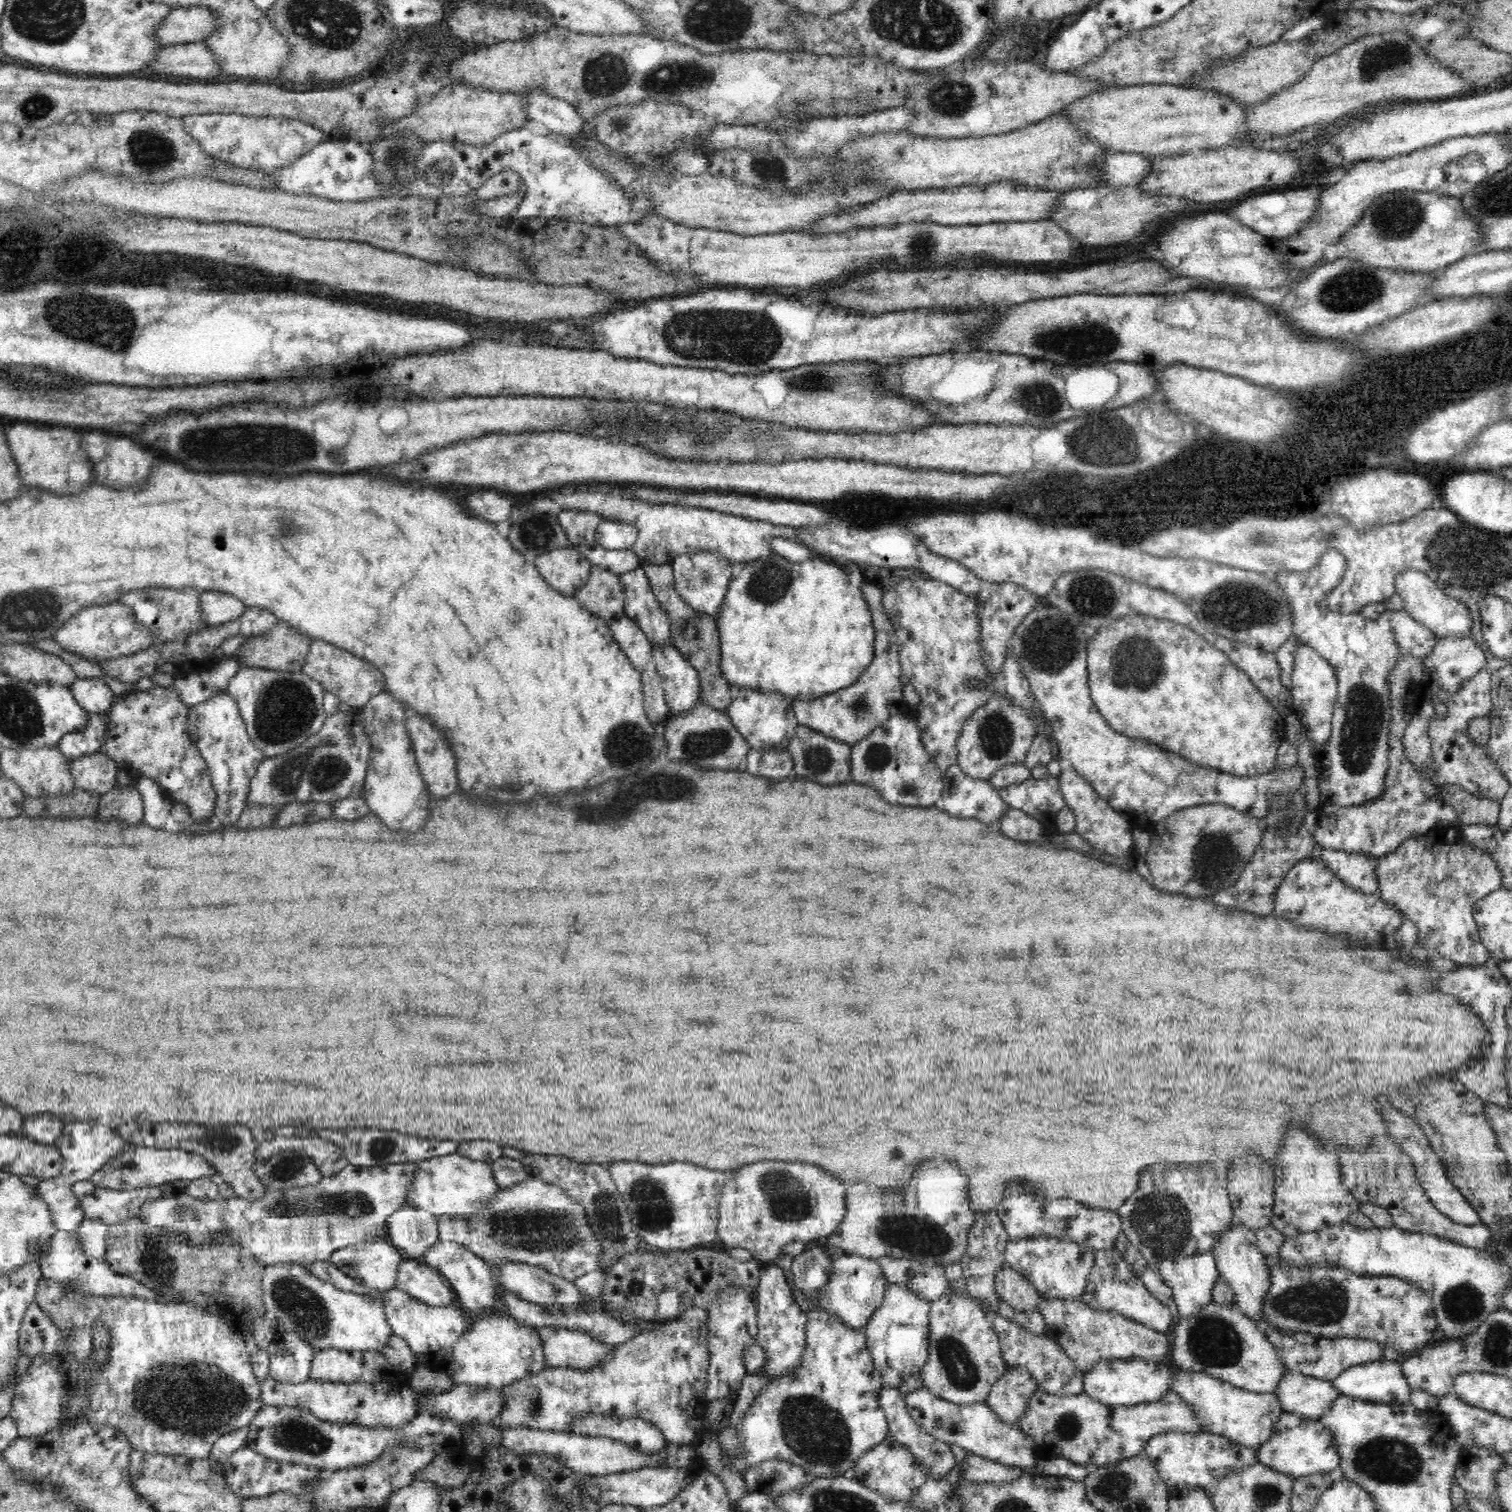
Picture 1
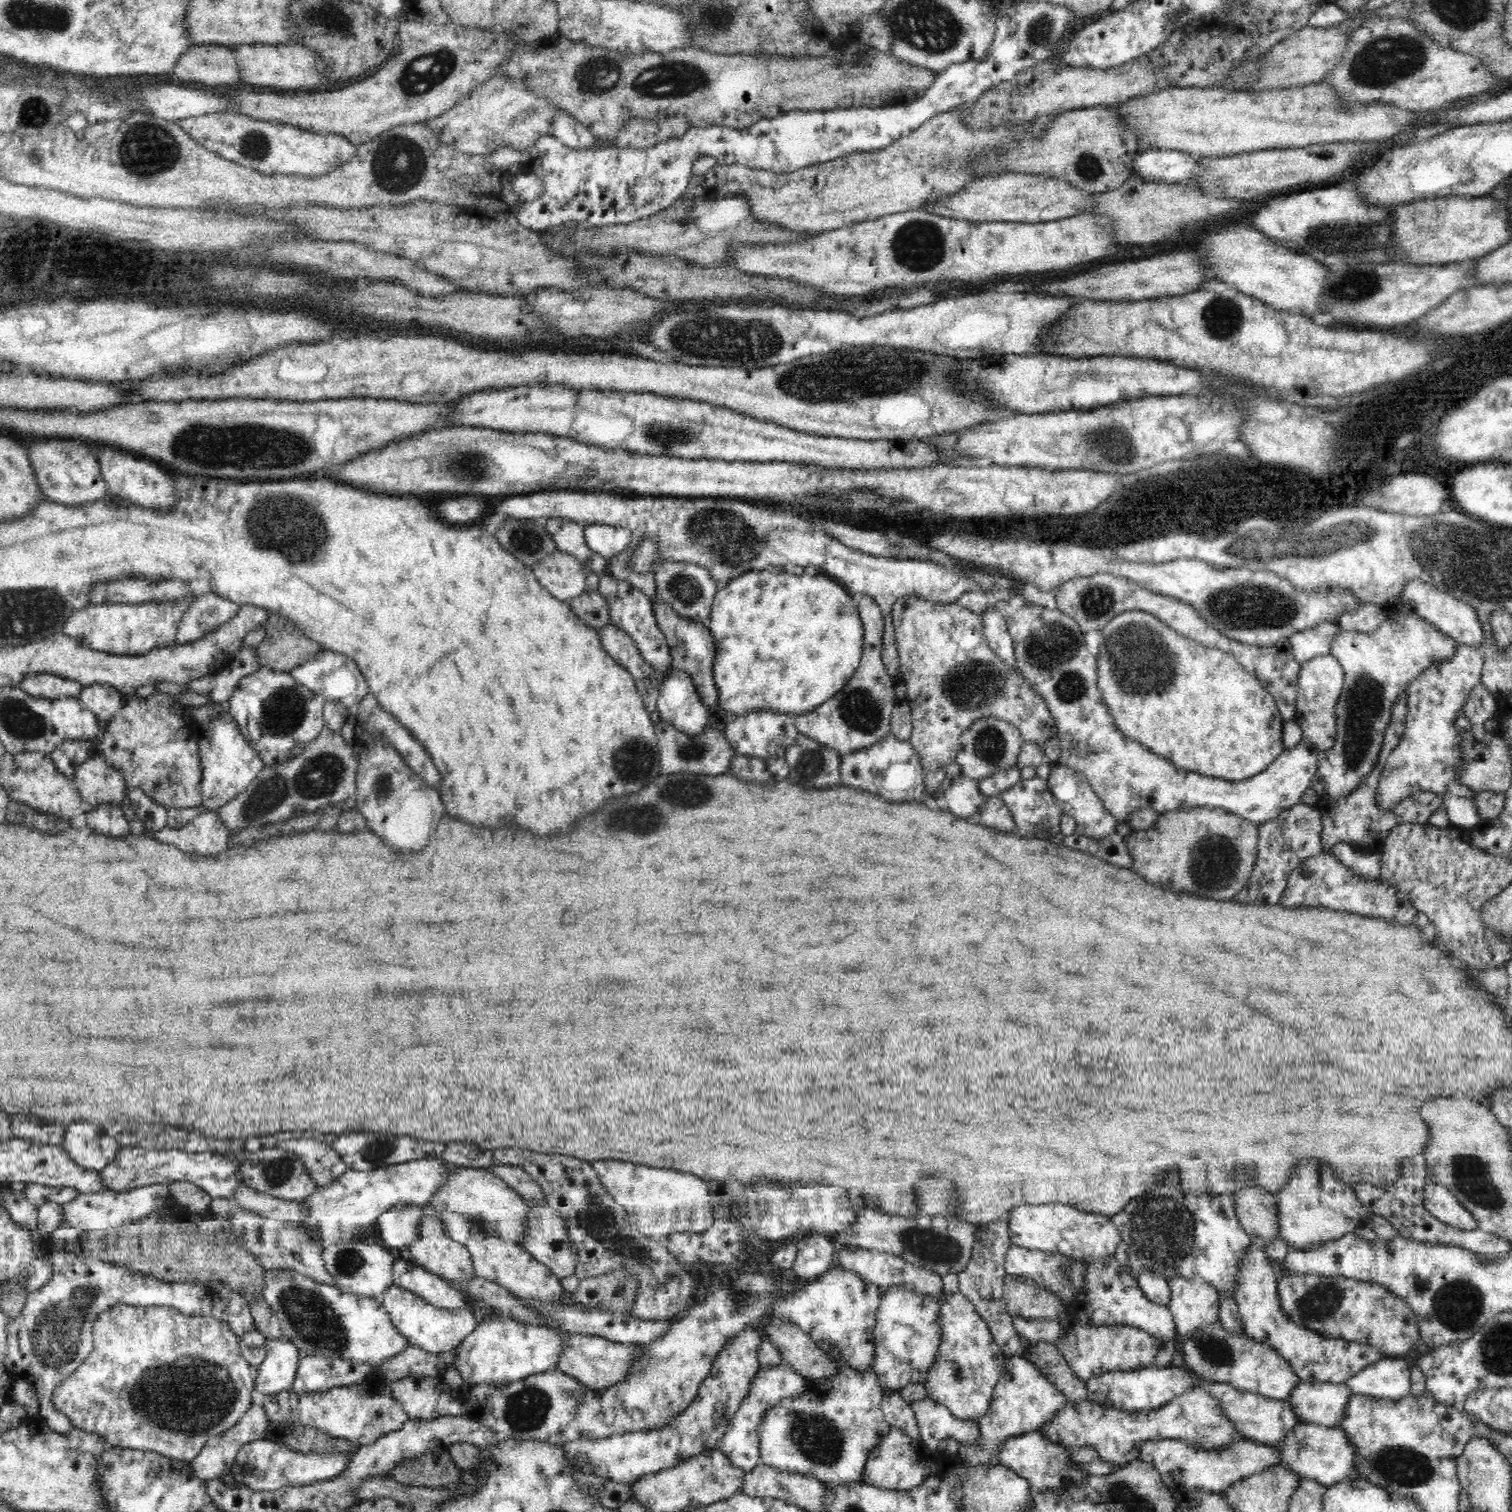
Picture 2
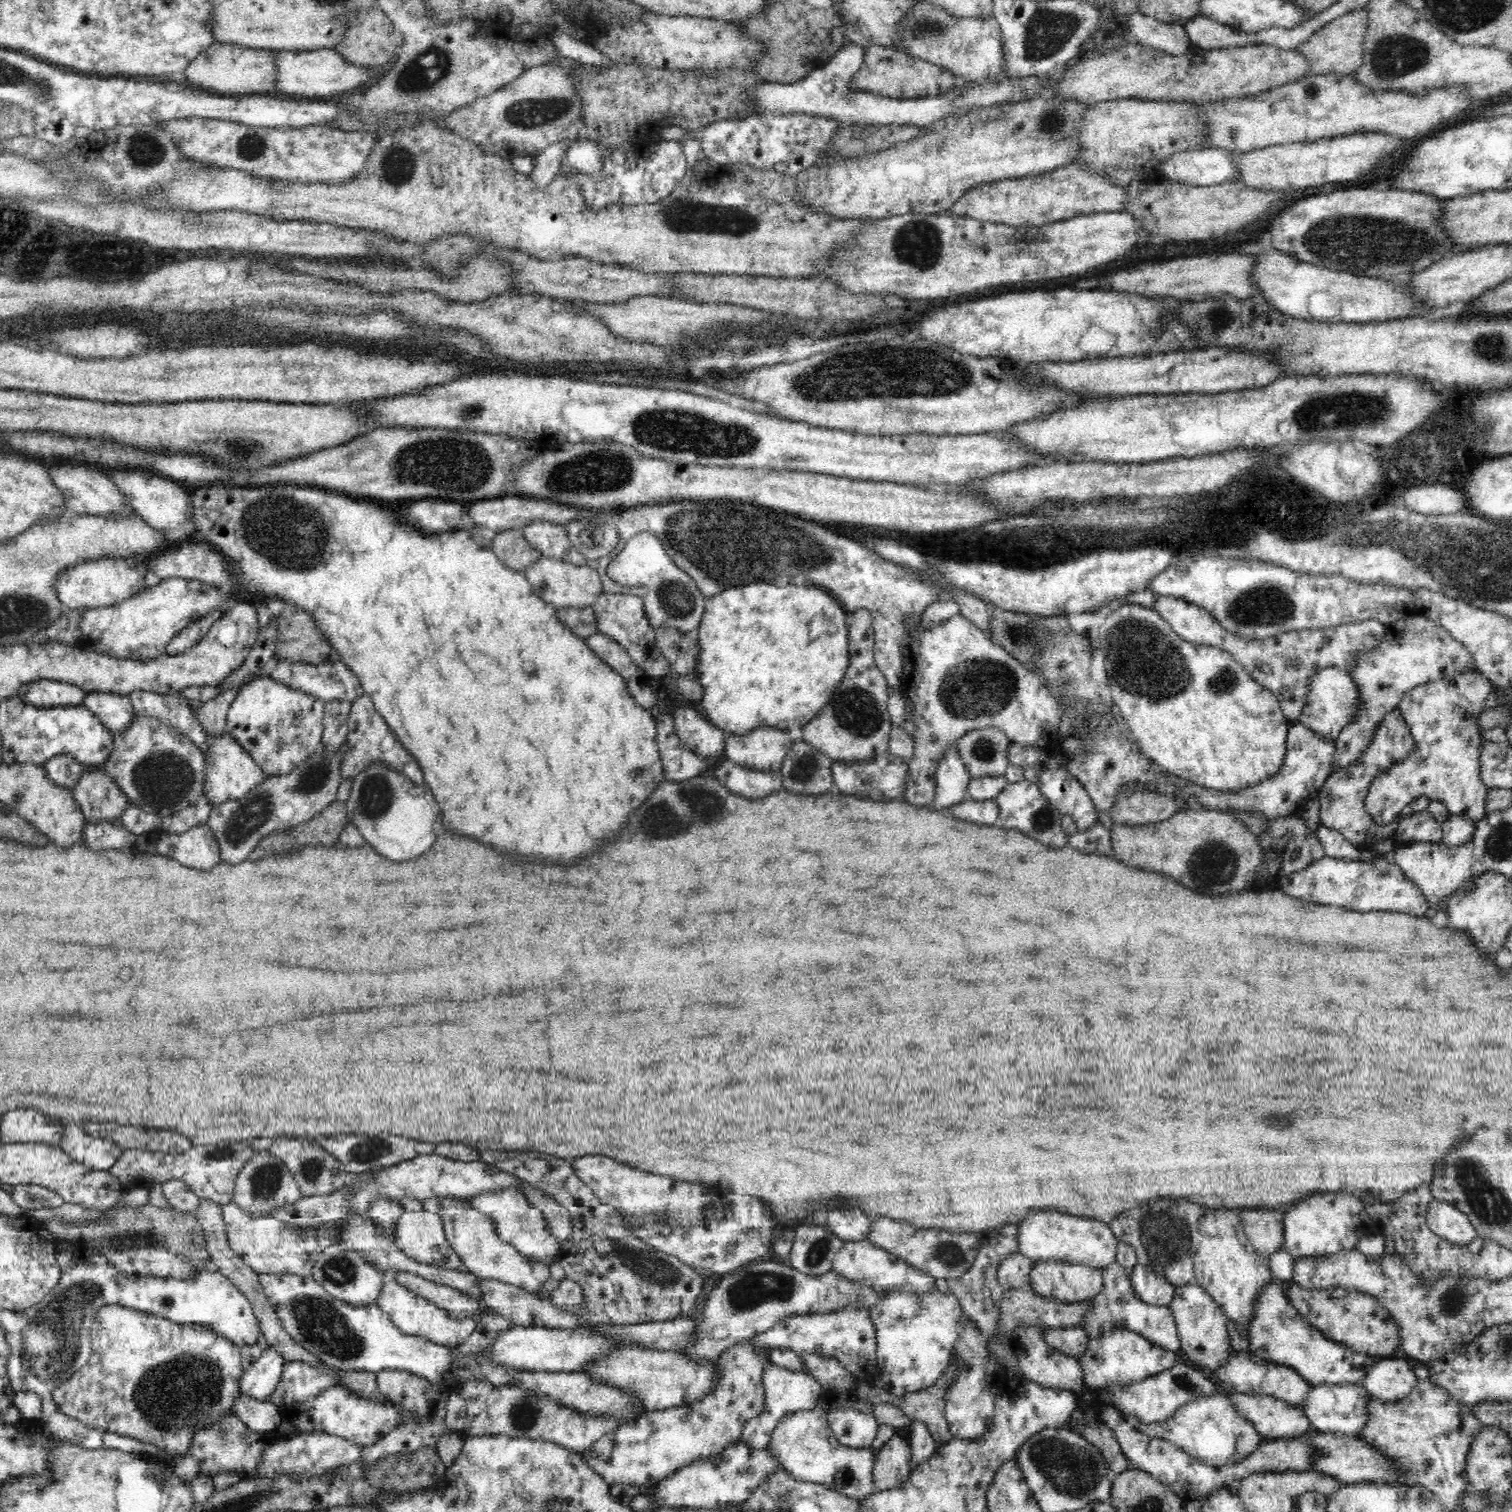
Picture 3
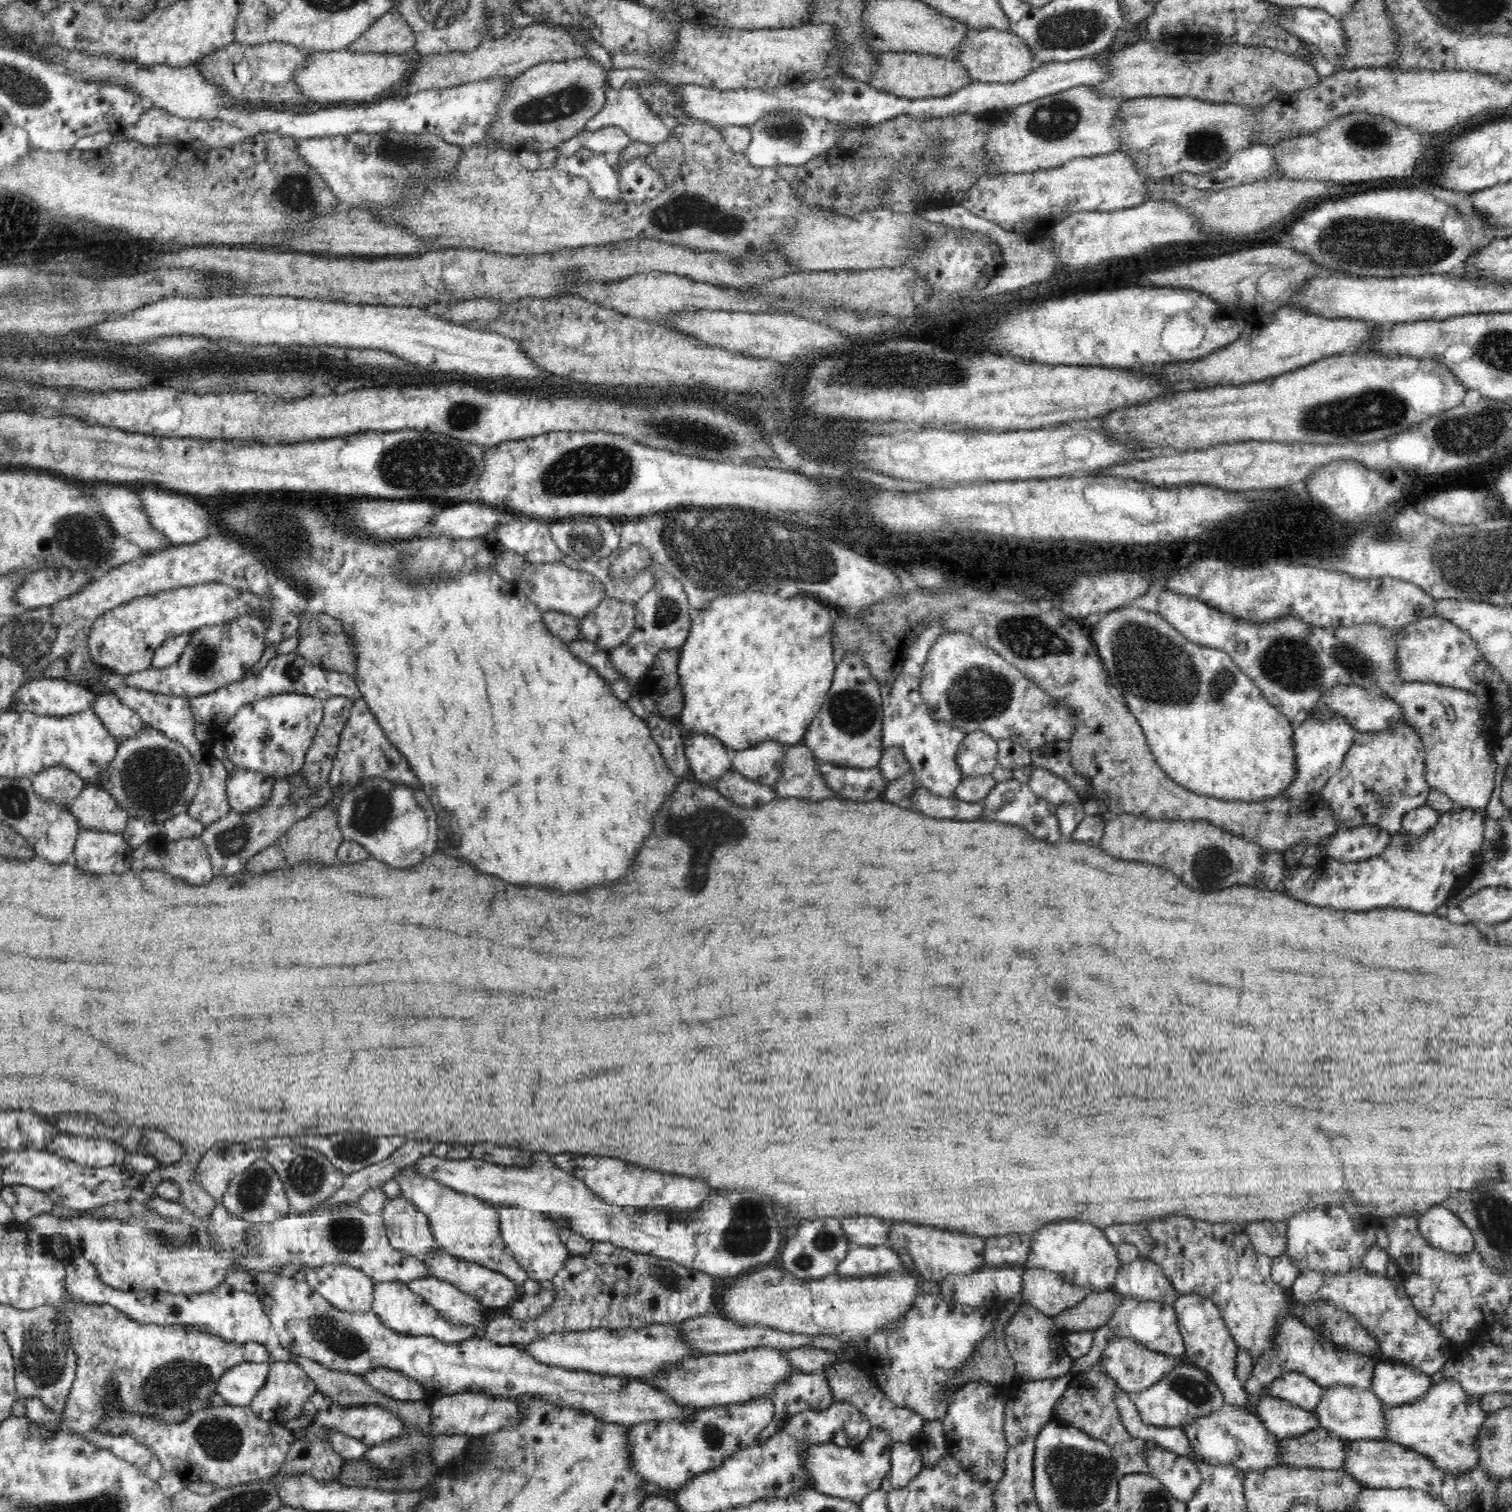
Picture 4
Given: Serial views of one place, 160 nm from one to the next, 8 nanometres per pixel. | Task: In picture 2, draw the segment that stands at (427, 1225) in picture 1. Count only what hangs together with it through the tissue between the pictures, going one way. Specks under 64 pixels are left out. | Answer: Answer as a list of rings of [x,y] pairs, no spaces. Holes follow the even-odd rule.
[[[397,1205],[380,1214],[377,1223],[384,1245],[404,1252],[410,1242],[418,1239],[422,1215],[417,1205]]]

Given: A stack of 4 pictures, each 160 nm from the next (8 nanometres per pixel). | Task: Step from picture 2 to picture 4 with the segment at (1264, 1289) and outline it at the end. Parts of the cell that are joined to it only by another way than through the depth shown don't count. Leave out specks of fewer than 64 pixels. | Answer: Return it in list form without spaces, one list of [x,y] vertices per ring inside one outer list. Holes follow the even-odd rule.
[[[1288,1313],[1283,1321],[1280,1321],[1276,1342],[1277,1345],[1273,1353],[1269,1357],[1260,1359],[1252,1369],[1250,1378],[1243,1383],[1247,1394],[1250,1396],[1254,1396],[1254,1394],[1259,1396],[1262,1390],[1266,1390],[1267,1386],[1272,1384],[1272,1381],[1276,1381],[1283,1374],[1291,1372],[1309,1376],[1326,1390],[1338,1385],[1356,1386],[1362,1390],[1368,1390],[1372,1386],[1376,1365],[1372,1355],[1346,1352],[1346,1362],[1342,1362],[1338,1358],[1342,1349],[1318,1330],[1304,1324],[1299,1317],[1290,1316]]]

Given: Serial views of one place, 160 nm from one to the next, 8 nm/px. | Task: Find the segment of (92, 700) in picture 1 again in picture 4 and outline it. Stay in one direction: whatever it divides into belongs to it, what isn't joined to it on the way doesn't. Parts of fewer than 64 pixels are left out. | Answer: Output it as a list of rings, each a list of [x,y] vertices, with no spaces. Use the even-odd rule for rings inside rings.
[[[113,692],[98,693],[93,710],[119,746],[147,726],[134,710],[121,704]]]

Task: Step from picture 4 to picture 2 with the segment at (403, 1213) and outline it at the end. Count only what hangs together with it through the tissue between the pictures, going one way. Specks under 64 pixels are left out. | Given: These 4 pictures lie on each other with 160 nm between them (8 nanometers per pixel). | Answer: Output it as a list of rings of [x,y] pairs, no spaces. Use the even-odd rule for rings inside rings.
[[[437,1214],[420,1216],[419,1236],[404,1249],[404,1256],[420,1265],[432,1274],[437,1274],[449,1282],[464,1282],[475,1276],[474,1263],[468,1249],[448,1237],[442,1219]]]

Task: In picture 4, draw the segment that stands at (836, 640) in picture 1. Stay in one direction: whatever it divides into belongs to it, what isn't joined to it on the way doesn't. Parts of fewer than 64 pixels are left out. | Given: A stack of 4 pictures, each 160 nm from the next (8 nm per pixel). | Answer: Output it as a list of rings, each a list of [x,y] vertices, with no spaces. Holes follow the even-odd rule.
[[[743,592],[737,595],[726,595],[715,598],[703,609],[696,611],[690,624],[690,632],[686,642],[680,648],[680,658],[678,658],[678,680],[684,694],[684,706],[681,711],[680,722],[692,735],[708,735],[718,740],[732,754],[740,750],[748,750],[766,741],[778,741],[784,747],[798,746],[804,740],[808,726],[828,697],[833,676],[836,670],[834,662],[834,648],[832,648],[832,613],[820,606],[812,598],[792,598],[792,600],[780,600],[776,594],[764,594],[764,592]]]

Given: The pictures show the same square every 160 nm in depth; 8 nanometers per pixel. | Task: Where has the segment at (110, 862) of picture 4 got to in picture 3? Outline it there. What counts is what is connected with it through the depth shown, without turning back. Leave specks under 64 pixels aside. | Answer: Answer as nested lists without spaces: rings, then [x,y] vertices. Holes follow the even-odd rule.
[[[87,823],[81,840],[90,850],[130,850],[137,836],[129,833],[122,825]]]

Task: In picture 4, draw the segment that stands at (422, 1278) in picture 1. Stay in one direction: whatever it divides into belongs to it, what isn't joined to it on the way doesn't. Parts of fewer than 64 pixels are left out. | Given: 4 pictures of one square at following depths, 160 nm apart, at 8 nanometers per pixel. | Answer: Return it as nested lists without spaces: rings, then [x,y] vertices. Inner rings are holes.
[[[422,1277],[408,1282],[408,1286],[434,1307],[446,1321],[476,1328],[485,1323],[482,1321],[480,1303],[447,1282],[434,1277]]]

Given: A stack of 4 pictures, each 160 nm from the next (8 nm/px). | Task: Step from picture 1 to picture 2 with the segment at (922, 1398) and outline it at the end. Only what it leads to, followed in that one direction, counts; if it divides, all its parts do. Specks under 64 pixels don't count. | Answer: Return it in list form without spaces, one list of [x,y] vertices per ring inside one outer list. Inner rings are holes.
[[[930,1396],[913,1402],[911,1407],[918,1423],[920,1442],[930,1452],[936,1452],[946,1436],[964,1445],[974,1445],[979,1442],[978,1421],[960,1421],[952,1417],[948,1407]],[[1041,1430],[1028,1431],[1015,1437],[1010,1438],[1002,1446],[997,1454],[997,1460],[999,1460],[999,1466],[1011,1468],[1016,1474],[1026,1479],[1030,1483],[1032,1491],[1056,1493],[1059,1496],[1061,1490],[1067,1486],[1088,1485],[1089,1472],[1085,1468],[1081,1468],[1081,1464],[1077,1464],[1071,1457],[1076,1449],[1070,1449],[1070,1447],[1050,1441],[1048,1435]]]

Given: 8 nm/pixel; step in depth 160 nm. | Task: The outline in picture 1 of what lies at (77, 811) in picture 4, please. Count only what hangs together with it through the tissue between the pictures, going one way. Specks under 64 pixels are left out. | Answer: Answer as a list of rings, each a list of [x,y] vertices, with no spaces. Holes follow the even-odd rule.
[[[102,751],[74,759],[69,765],[75,788],[80,791],[102,796],[118,786],[117,764]]]

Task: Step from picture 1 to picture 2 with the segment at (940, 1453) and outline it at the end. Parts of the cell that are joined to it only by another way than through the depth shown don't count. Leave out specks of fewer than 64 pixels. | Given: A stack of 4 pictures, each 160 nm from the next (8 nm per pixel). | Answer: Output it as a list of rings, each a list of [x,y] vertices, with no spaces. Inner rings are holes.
[[[884,1388],[881,1407],[886,1422],[889,1422],[894,1428],[903,1430],[906,1436],[920,1440],[920,1431],[918,1431],[915,1412],[911,1404],[906,1402],[898,1391]]]

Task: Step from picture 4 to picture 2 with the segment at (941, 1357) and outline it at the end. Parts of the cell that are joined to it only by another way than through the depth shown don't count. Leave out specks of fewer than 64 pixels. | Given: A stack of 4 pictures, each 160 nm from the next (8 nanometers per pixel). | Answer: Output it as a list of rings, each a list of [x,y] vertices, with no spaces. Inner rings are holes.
[[[892,1285],[882,1293],[879,1308],[876,1311],[876,1322],[874,1327],[875,1362],[872,1371],[876,1373],[880,1386],[895,1391],[916,1383],[924,1385],[928,1376],[928,1369],[931,1369],[937,1357],[941,1343],[940,1308],[946,1302],[950,1294],[940,1290],[934,1295],[926,1295],[917,1292],[906,1285]]]

